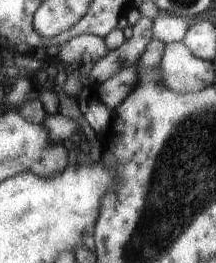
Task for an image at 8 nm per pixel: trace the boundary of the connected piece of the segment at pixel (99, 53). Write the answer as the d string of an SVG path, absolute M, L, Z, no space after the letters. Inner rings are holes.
M82 34L60 47L59 60L63 63L96 63L107 55L108 49L104 39L95 35Z

